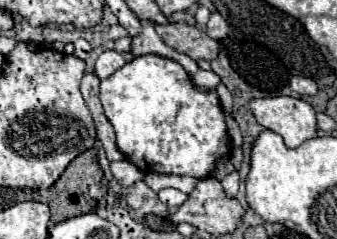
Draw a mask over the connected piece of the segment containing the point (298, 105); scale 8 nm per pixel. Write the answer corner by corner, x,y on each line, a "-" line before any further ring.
260,98
250,102
250,110
256,122
280,134
288,148
298,148
316,136
316,112
300,98

